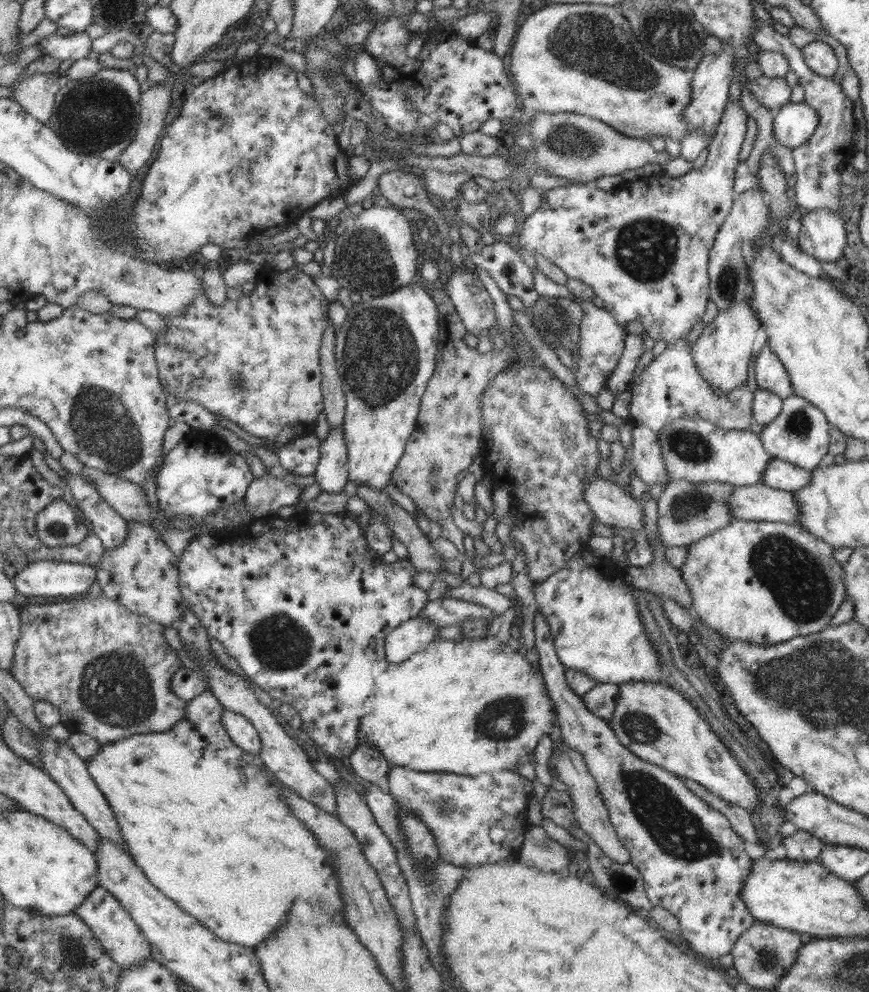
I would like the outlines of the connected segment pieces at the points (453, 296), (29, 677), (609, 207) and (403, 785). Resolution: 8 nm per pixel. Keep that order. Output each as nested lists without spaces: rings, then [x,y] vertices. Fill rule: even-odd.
[[[455,269],[446,282],[446,290],[468,334],[488,335],[497,322],[493,300],[481,281],[468,269]]]
[[[87,592],[79,597],[77,596],[60,603],[47,605],[30,604],[24,607],[19,615],[21,622],[20,637],[15,646],[13,665],[10,671],[30,698],[34,698],[36,701],[49,702],[56,706],[56,708],[59,708],[59,713],[61,714],[60,725],[64,725],[71,733],[87,734],[103,745],[131,737],[135,734],[171,730],[187,713],[187,701],[178,698],[170,688],[170,681],[174,673],[181,667],[181,661],[178,653],[174,651],[174,648],[164,638],[164,628],[160,624],[153,622],[144,615],[130,612],[118,601],[112,600],[104,594],[92,596]]]
[[[730,101],[726,105],[725,111],[720,117],[715,135],[713,136],[708,150],[708,160],[706,163],[698,169],[690,169],[683,176],[671,177],[668,174],[660,174],[660,178],[650,178],[650,180],[628,182],[628,187],[619,188],[615,187],[609,191],[604,191],[596,187],[595,182],[578,183],[569,185],[568,187],[556,187],[549,189],[542,193],[542,204],[540,208],[533,212],[530,216],[527,216],[523,221],[522,230],[518,234],[518,242],[522,248],[535,256],[535,254],[541,254],[548,260],[551,260],[556,266],[562,269],[562,272],[566,274],[568,278],[576,278],[590,286],[597,298],[601,298],[604,303],[604,310],[607,310],[614,318],[616,322],[619,322],[620,326],[624,329],[634,321],[640,321],[645,330],[645,335],[655,340],[655,342],[670,343],[678,338],[685,338],[692,332],[694,324],[699,322],[704,316],[709,303],[709,274],[707,271],[709,261],[709,250],[714,246],[715,236],[718,234],[718,229],[722,226],[725,218],[728,216],[730,209],[733,205],[733,200],[736,197],[734,192],[734,173],[736,166],[739,163],[740,150],[742,143],[744,142],[744,136],[746,136],[746,121],[748,120],[748,114],[744,111],[743,107],[739,103]]]
[[[394,765],[391,766],[387,777],[389,782],[390,794],[394,797],[394,800],[397,802],[397,804],[403,804],[403,806],[407,806],[407,808],[409,808],[409,810],[411,810],[433,834],[436,846],[438,847],[439,857],[442,861],[453,864],[454,866],[469,867],[472,865],[492,864],[498,861],[503,861],[504,859],[518,857],[524,840],[525,829],[528,828],[528,825],[532,825],[530,821],[528,821],[527,812],[528,802],[532,797],[531,793],[533,792],[533,786],[532,781],[526,776],[522,775],[517,769],[499,770],[493,773],[482,773],[477,775],[476,777],[472,777],[454,773],[420,772]],[[492,826],[498,826],[506,830],[506,836],[504,836],[504,840],[502,840],[502,842],[493,842],[492,838],[490,838],[490,828],[492,828]]]

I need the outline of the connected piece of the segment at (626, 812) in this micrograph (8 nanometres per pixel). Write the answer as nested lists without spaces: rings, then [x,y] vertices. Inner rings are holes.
[[[536,611],[534,616],[534,633],[535,648],[540,657],[539,670],[555,706],[561,736],[571,749],[582,753],[584,764],[594,777],[606,803],[610,822],[619,841],[628,849],[629,863],[642,875],[646,896],[653,907],[662,907],[679,920],[681,934],[688,940],[692,950],[712,959],[727,961],[740,934],[756,922],[740,894],[753,865],[753,860],[744,851],[745,840],[730,826],[729,820],[721,812],[688,790],[681,777],[632,754],[617,739],[607,720],[596,716],[584,706],[581,697],[574,694],[566,682],[566,668],[558,658],[548,624],[540,611]]]

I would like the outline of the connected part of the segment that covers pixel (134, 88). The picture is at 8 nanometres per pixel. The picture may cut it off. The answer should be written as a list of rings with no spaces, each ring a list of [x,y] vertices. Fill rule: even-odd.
[[[100,70],[92,78],[63,82],[55,94],[54,110],[47,125],[70,151],[117,162],[134,141],[139,125],[140,87],[133,70]]]

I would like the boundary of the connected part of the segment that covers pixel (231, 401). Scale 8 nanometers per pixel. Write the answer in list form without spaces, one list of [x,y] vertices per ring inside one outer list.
[[[295,266],[289,268],[286,272],[282,272],[282,274],[276,274],[276,276],[278,276],[280,280],[276,280],[274,284],[258,282],[253,293],[240,296],[238,301],[227,298],[220,306],[214,306],[210,300],[208,300],[208,297],[204,294],[200,294],[200,296],[196,297],[191,304],[187,306],[183,315],[179,317],[164,316],[167,329],[163,333],[156,334],[156,332],[153,332],[155,337],[155,343],[153,344],[155,347],[155,359],[159,379],[165,392],[171,392],[174,396],[185,398],[185,400],[195,400],[212,414],[228,418],[230,422],[234,422],[234,424],[246,430],[248,434],[258,436],[258,438],[268,438],[268,440],[272,440],[272,447],[270,448],[272,448],[274,452],[282,445],[286,445],[287,442],[290,442],[293,438],[311,434],[315,427],[318,414],[323,411],[324,395],[321,391],[322,373],[319,350],[324,329],[329,323],[328,305],[330,303],[313,282],[313,278],[303,271],[296,269]]]

